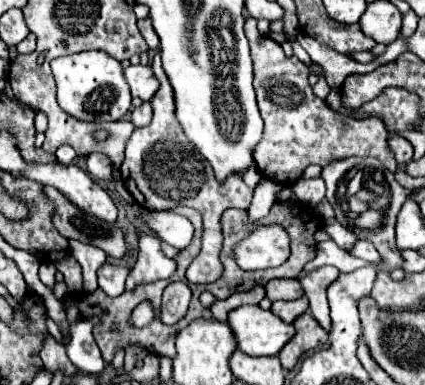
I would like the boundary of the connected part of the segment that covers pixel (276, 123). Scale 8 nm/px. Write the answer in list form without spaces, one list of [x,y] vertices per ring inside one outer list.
[[[246,17],[244,27],[254,61],[258,109],[264,119],[264,137],[254,147],[254,161],[264,177],[274,177],[282,185],[290,185],[302,177],[308,165],[316,163],[324,167],[334,159],[346,157],[376,157],[390,171],[398,169],[394,153],[388,147],[390,135],[380,119],[352,119],[332,111],[314,95],[308,83],[308,67],[300,59],[286,57],[280,43],[260,35],[252,17]]]

